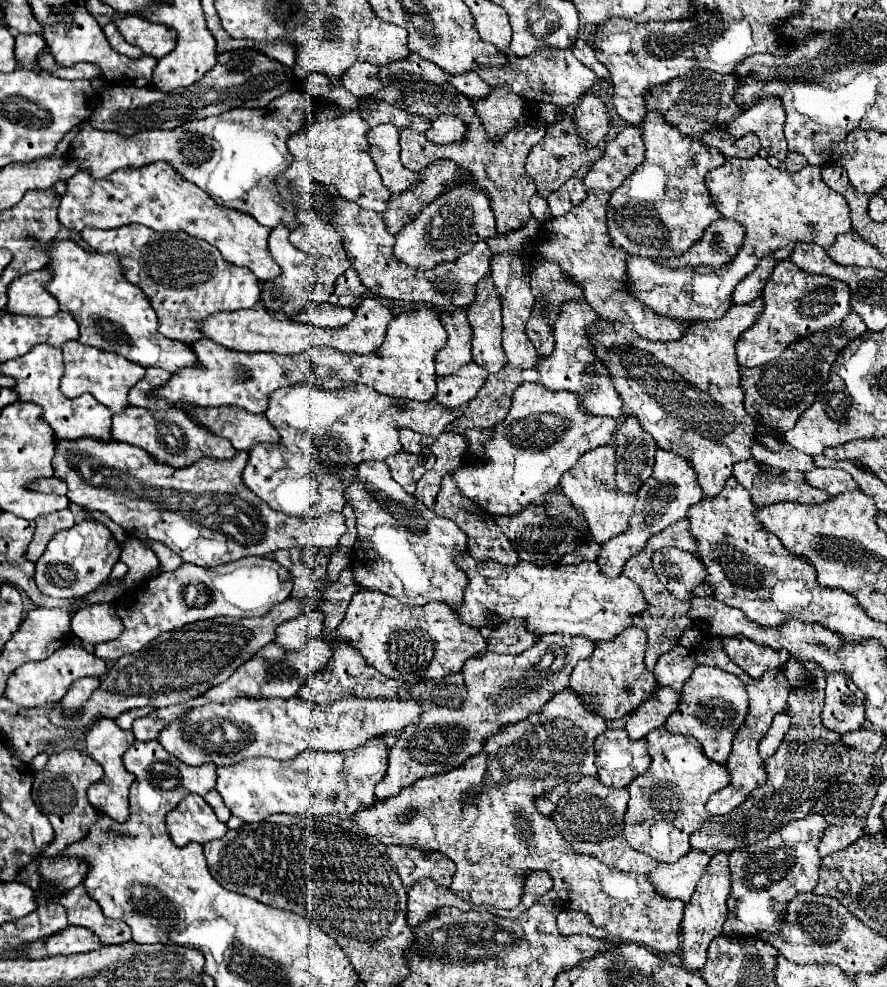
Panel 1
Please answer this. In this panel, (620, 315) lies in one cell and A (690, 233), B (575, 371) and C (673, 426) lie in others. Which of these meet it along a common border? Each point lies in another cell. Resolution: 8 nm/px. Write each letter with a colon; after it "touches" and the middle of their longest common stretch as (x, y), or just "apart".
A: touches (607, 229)
B: touches (591, 307)
C: touches (641, 335)

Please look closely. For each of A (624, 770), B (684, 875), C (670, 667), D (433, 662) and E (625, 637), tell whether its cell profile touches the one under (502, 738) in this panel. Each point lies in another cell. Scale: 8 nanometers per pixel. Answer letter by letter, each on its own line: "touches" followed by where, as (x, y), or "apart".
A: touches (595, 751)
B: touches (663, 895)
C: apart
D: apart
E: touches (584, 707)

